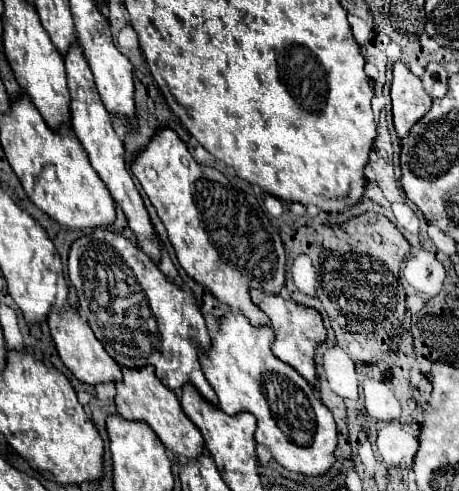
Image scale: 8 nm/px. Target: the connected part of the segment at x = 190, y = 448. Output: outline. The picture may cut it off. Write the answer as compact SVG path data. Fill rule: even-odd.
M121 366L121 372L123 372L123 380L115 382L117 412L127 420L145 420L155 430L155 434L165 444L165 448L173 450L177 456L197 458L205 448L203 436L199 428L183 412L175 392L161 384L161 380L155 376L151 366L143 366L143 368Z

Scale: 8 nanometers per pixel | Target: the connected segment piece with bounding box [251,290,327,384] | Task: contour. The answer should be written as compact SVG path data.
M251 290L251 300L269 316L271 320L271 328L275 332L275 340L271 344L275 356L279 356L283 362L291 364L293 368L297 368L297 372L309 382L313 384L317 378L315 372L315 362L313 362L313 352L317 348L317 344L325 342L325 326L321 320L321 314L315 308L309 306L301 306L295 300L285 300L283 296L269 296L261 290Z

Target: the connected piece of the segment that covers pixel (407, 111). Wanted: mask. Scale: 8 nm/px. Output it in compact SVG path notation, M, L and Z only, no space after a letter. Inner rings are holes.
M401 62L393 66L391 100L395 132L399 138L407 138L409 130L431 110L431 96L423 90L421 80Z

